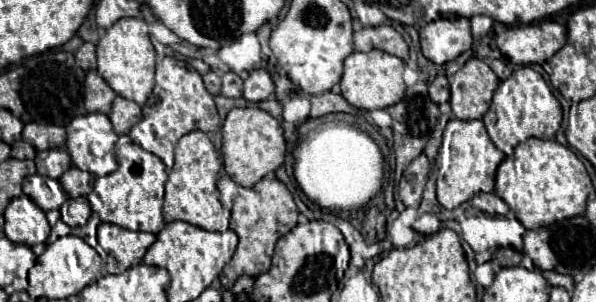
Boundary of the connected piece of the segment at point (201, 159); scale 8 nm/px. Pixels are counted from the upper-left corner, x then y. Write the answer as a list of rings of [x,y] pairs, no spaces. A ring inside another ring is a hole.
[[[190,132],[182,136],[176,144],[176,160],[174,168],[166,182],[166,196],[164,196],[164,210],[162,216],[166,222],[184,220],[204,230],[226,232],[228,230],[228,216],[222,212],[222,204],[218,200],[216,180],[218,180],[220,160],[214,150],[214,144],[204,132]]]

